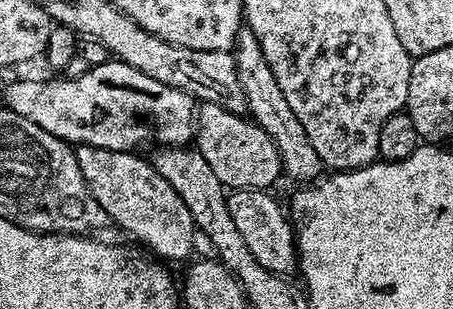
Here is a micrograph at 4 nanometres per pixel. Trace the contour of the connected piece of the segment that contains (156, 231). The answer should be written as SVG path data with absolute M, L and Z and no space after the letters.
M84 145L76 148L77 160L79 161L79 169L83 173L83 181L91 189L91 193L95 197L95 201L99 201L99 205L103 205L103 209L108 213L110 220L114 224L117 223L129 235L134 235L139 242L145 247L150 247L154 251L156 258L161 261L169 261L165 259L185 259L188 260L194 254L193 250L193 233L194 226L191 221L191 213L187 213L187 205L183 201L183 197L179 197L179 193L175 193L175 189L171 189L171 185L167 185L167 181L163 181L163 177L159 177L159 173L153 168L153 164L149 162L148 158L142 157L140 154L131 151L112 151L111 149L103 149L102 147L86 147Z

